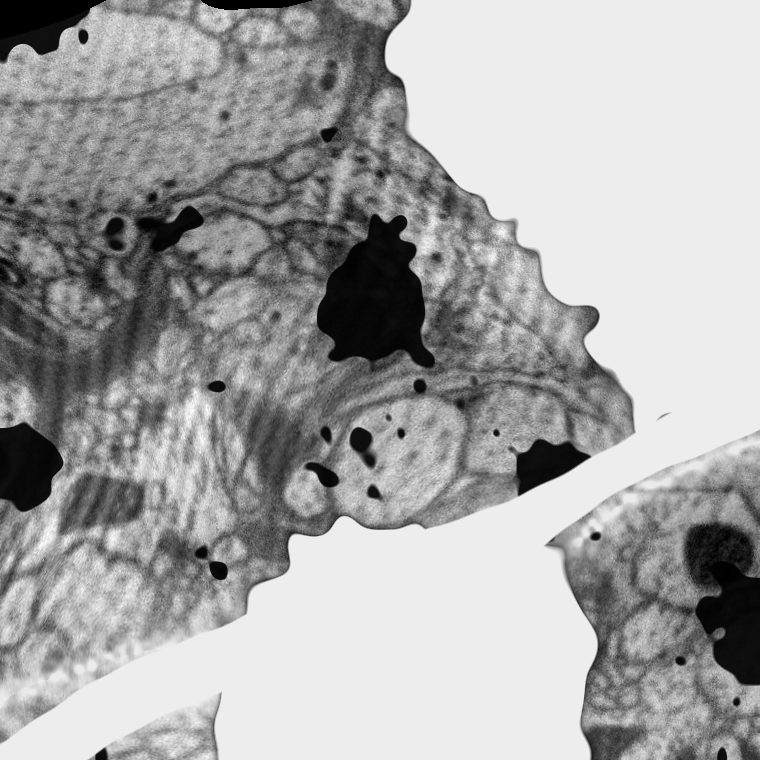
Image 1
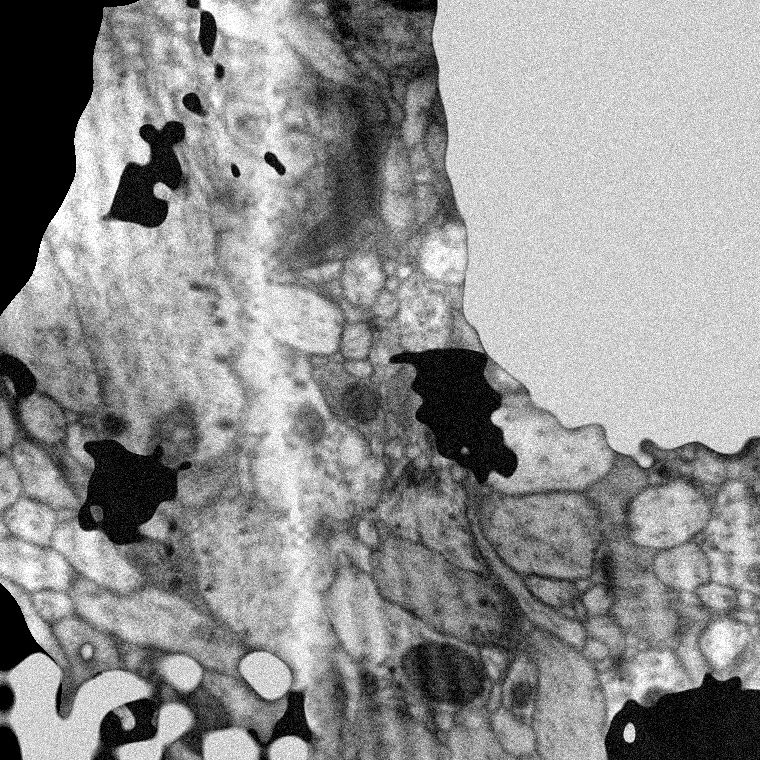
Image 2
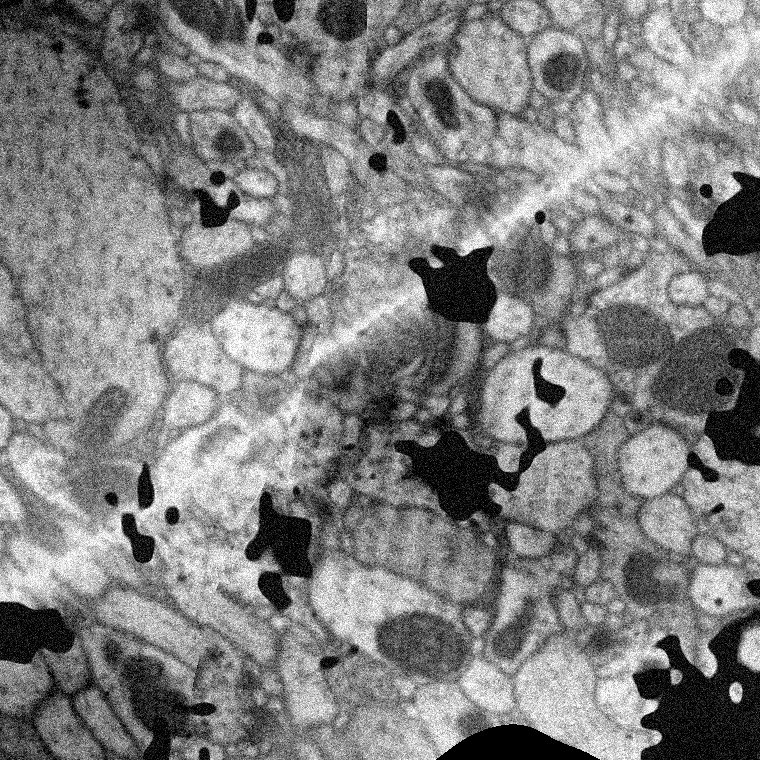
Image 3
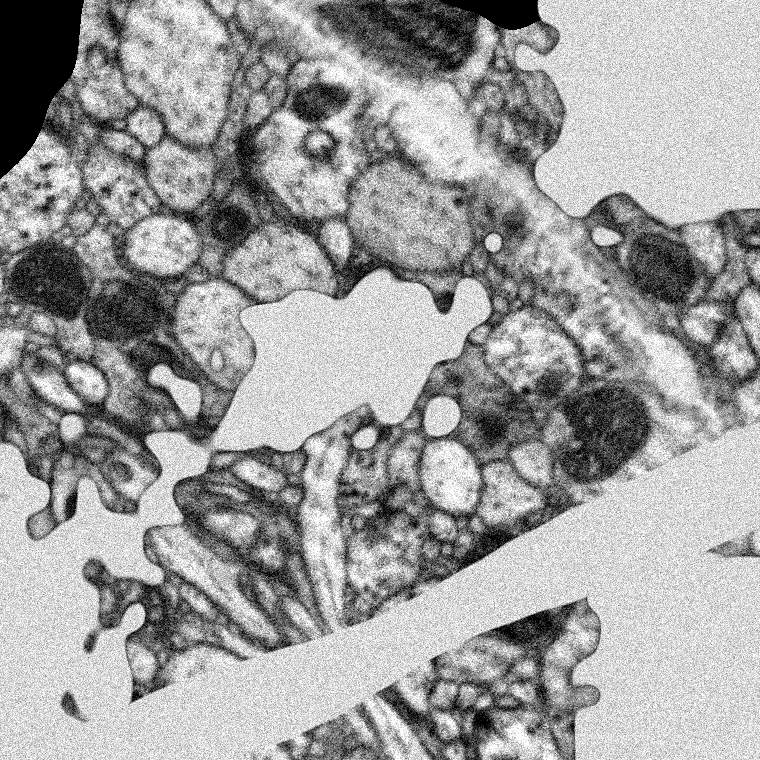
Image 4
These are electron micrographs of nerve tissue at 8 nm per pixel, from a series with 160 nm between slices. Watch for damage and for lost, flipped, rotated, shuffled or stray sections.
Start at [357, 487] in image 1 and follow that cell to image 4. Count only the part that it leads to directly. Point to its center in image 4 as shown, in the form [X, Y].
[238, 342]

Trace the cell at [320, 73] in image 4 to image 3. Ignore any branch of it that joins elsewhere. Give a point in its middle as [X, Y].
[525, 614]

